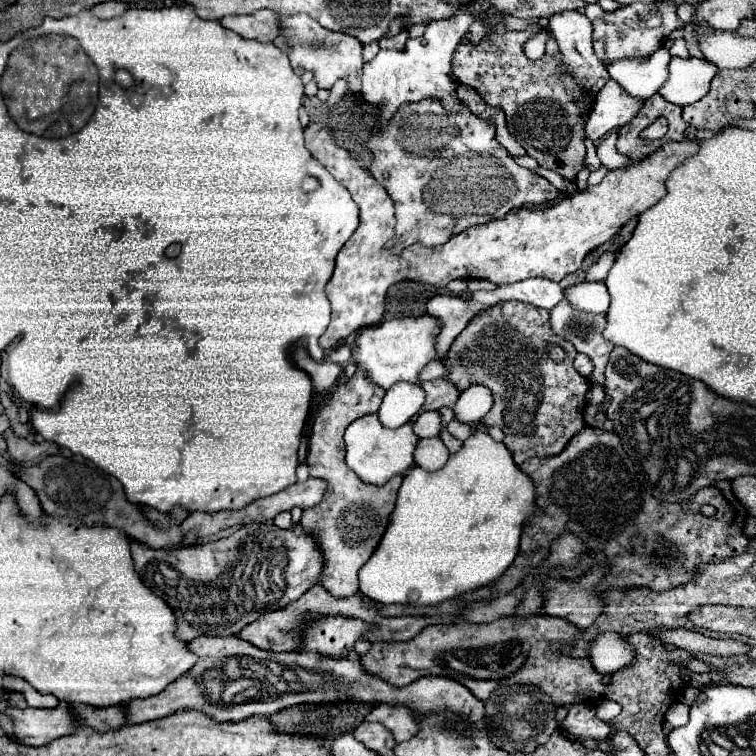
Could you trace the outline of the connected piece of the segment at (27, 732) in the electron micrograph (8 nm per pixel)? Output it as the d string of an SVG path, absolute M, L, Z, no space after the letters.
M59 703L55 709L17 709L17 707L7 707L5 715L11 717L15 731L13 737L31 747L47 745L49 741L63 737L67 733L75 733L75 719L71 719L67 703Z

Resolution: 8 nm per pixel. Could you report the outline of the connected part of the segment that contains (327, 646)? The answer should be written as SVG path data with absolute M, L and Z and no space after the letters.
M327 617L311 623L303 633L301 649L317 651L329 657L347 657L357 639L363 639L367 625L347 617Z

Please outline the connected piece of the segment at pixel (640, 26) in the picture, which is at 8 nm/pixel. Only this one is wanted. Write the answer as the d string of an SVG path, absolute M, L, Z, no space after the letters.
M631 3L619 7L615 11L605 13L601 19L593 23L593 49L601 63L613 63L617 59L645 59L653 55L665 41L671 37L673 31L683 29L685 23L677 17L677 5L671 3Z

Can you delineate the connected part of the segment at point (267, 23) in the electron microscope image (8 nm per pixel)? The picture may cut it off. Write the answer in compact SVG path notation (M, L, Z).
M261 9L261 11L255 11L255 13L249 13L249 15L229 15L229 17L223 17L219 19L219 23L245 37L245 39L255 39L255 41L261 41L261 43L269 43L275 39L275 33L279 31L279 13L271 11L271 9Z

